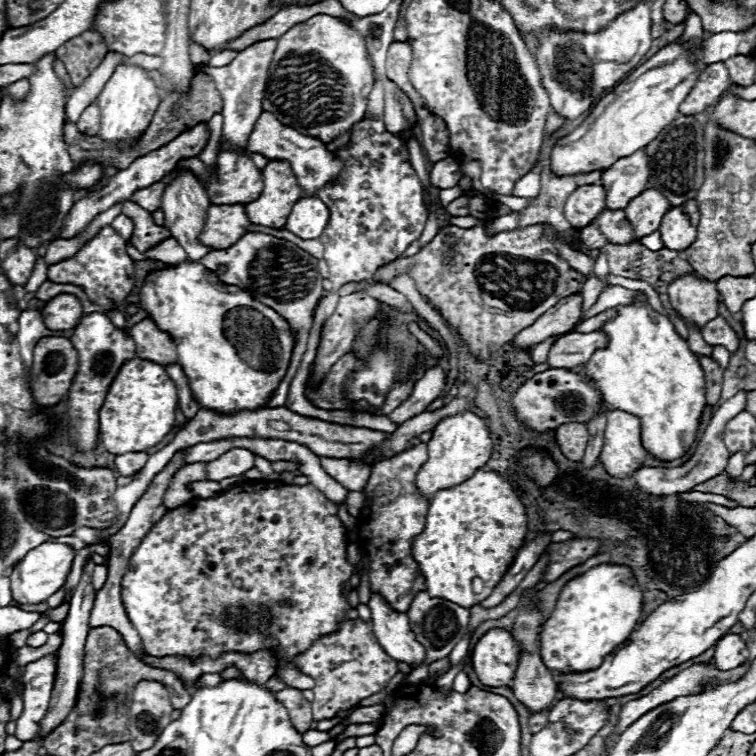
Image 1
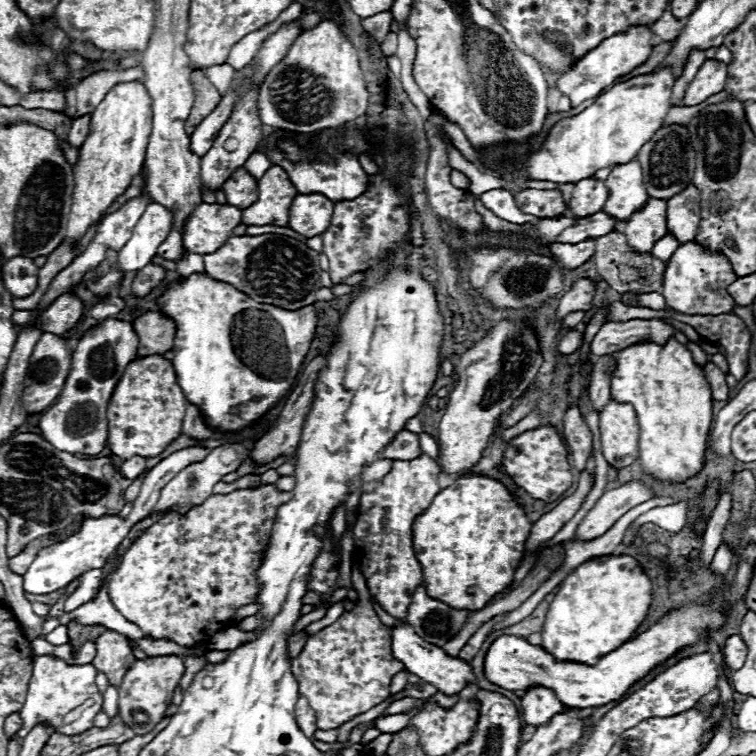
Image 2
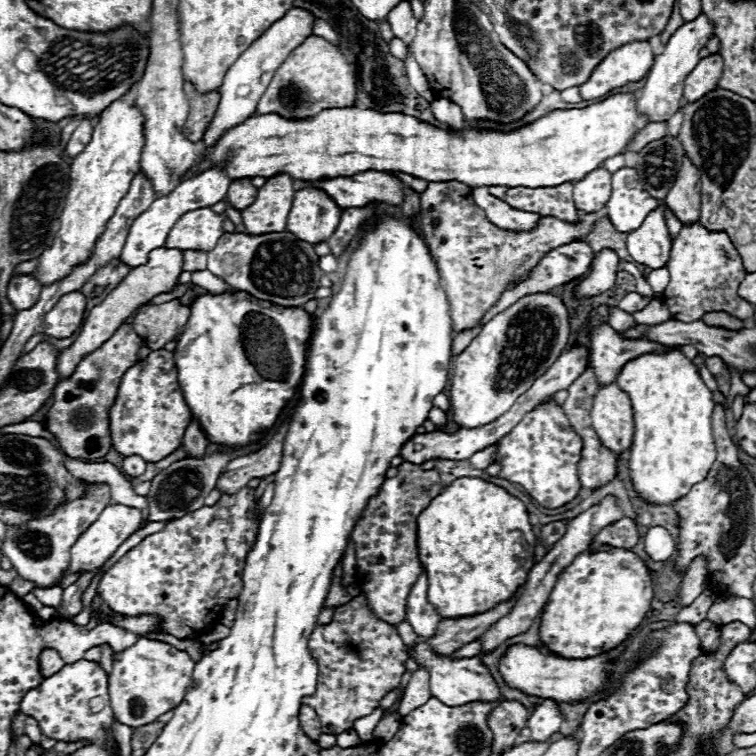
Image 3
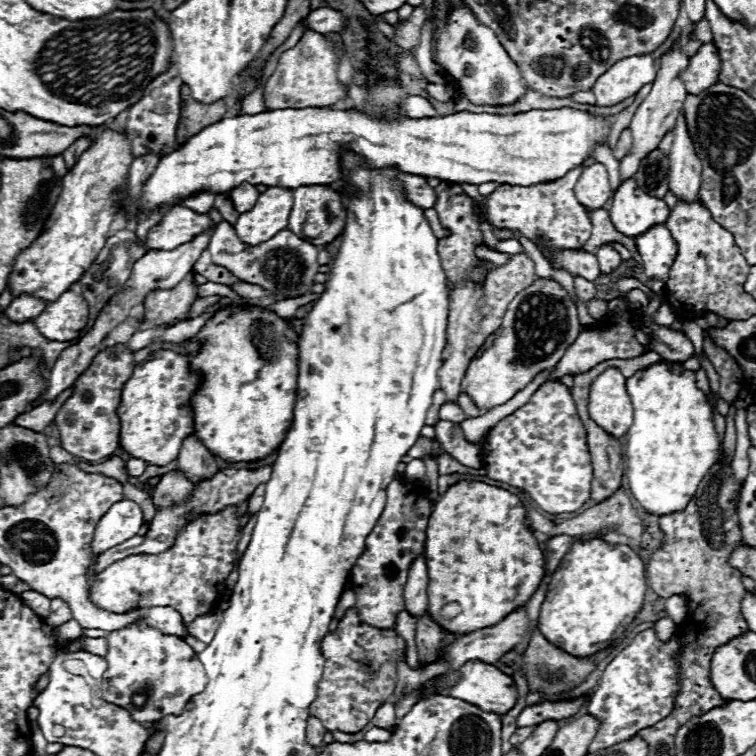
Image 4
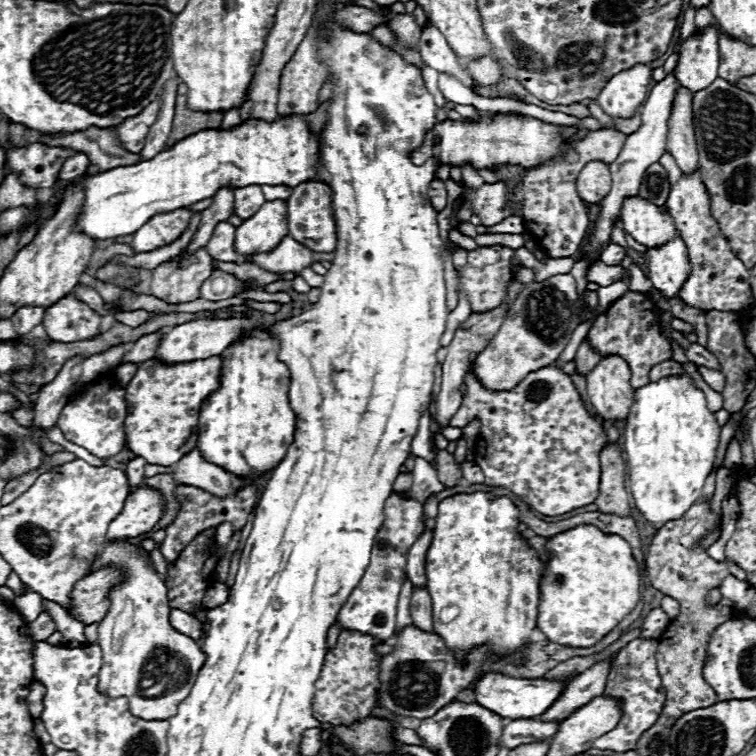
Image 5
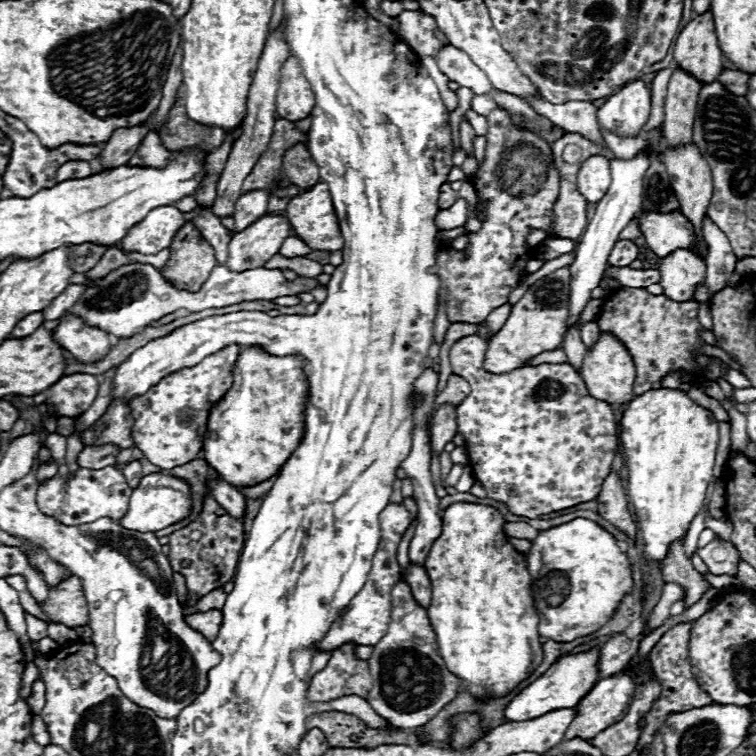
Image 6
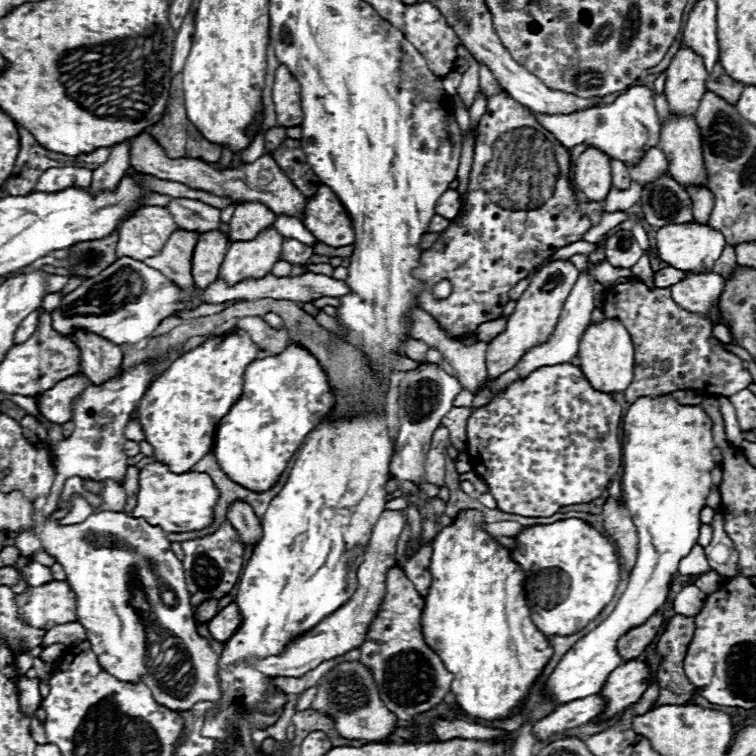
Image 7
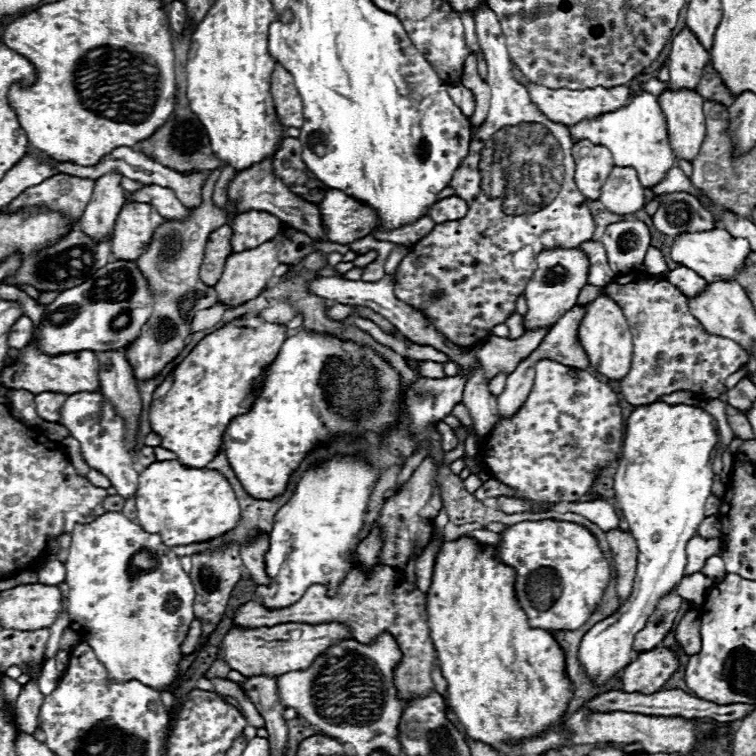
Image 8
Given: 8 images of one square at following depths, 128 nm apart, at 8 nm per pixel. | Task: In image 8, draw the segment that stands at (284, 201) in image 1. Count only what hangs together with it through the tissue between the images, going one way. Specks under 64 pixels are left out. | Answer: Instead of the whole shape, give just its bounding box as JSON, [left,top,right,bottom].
[214,242,278,306]

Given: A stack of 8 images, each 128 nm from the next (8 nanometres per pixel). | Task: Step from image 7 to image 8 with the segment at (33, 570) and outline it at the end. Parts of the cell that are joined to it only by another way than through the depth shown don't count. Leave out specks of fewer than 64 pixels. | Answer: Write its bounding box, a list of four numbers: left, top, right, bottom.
[38,560,66,586]

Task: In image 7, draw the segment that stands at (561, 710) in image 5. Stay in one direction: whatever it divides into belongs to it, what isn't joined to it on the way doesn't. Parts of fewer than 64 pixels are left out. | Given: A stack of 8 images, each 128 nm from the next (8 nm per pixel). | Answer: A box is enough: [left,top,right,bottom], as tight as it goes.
[618,612,666,662]

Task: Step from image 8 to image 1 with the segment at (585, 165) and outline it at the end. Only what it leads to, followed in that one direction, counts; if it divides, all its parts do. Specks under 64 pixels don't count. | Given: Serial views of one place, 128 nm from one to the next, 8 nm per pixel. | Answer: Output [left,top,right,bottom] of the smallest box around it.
[564,184,606,228]

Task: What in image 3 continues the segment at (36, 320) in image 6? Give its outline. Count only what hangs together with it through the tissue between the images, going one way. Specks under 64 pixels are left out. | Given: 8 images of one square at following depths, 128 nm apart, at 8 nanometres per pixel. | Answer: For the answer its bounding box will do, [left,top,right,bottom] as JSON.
[6,274,40,312]

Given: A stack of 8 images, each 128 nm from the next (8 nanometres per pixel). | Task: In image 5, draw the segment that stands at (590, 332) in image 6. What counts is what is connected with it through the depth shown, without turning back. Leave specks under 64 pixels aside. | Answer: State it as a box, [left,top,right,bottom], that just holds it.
[574,340,600,374]

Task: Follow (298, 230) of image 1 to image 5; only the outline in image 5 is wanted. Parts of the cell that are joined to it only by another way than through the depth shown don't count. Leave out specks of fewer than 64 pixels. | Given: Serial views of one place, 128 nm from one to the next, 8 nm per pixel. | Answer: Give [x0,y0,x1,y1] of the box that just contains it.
[288,182,336,252]

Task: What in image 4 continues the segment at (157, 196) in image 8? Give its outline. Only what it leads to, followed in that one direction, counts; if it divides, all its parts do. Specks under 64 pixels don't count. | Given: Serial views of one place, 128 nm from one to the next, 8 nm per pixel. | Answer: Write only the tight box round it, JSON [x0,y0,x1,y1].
[208,220,318,298]

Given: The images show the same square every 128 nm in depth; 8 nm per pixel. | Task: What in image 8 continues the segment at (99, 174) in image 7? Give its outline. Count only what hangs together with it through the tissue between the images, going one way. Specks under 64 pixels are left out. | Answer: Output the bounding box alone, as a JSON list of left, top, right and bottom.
[80,172,126,242]

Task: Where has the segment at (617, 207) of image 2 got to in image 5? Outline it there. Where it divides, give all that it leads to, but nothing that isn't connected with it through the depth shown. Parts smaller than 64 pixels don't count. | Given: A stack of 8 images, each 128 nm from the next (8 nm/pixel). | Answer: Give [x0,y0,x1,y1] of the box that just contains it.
[622,196,680,248]

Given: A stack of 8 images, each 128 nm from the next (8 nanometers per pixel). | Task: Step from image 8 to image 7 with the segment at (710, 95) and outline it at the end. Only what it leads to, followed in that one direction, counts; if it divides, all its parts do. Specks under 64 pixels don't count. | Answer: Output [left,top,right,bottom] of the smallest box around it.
[706,64,744,104]

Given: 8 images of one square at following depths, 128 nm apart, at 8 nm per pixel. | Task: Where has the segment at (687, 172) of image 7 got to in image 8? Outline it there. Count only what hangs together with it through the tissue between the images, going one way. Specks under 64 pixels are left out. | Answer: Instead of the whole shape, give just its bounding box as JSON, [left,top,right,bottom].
[658,88,706,162]

